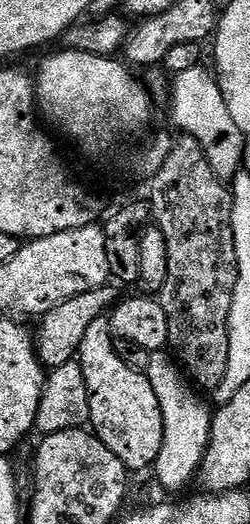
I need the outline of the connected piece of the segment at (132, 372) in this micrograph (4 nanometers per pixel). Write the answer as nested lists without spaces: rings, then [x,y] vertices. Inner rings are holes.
[[[108,315],[93,321],[90,329],[86,329],[86,337],[82,337],[78,362],[90,393],[88,422],[95,435],[108,446],[110,453],[114,453],[114,457],[118,457],[129,472],[136,473],[147,467],[149,470],[155,464],[158,453],[162,453],[162,405],[147,374],[118,357],[114,345],[114,323]]]

